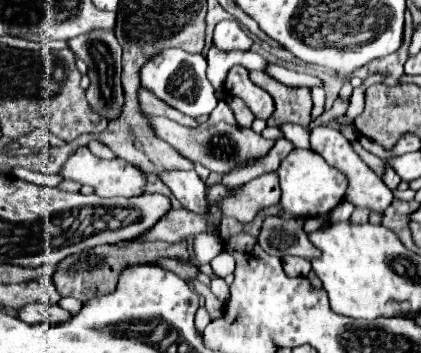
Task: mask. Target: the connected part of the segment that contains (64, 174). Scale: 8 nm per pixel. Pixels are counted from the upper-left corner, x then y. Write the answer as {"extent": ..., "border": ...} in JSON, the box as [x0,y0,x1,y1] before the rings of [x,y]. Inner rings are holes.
{"extent":[58,146,146,198],"border":[[[82,146],[78,148],[74,154],[70,154],[66,158],[66,162],[62,164],[58,176],[62,180],[74,180],[80,184],[88,184],[94,188],[94,194],[102,196],[102,198],[112,198],[112,196],[140,196],[146,190],[146,174],[132,162],[122,160],[122,158],[112,158],[112,160],[104,160],[98,158],[90,152],[90,148]]]}

